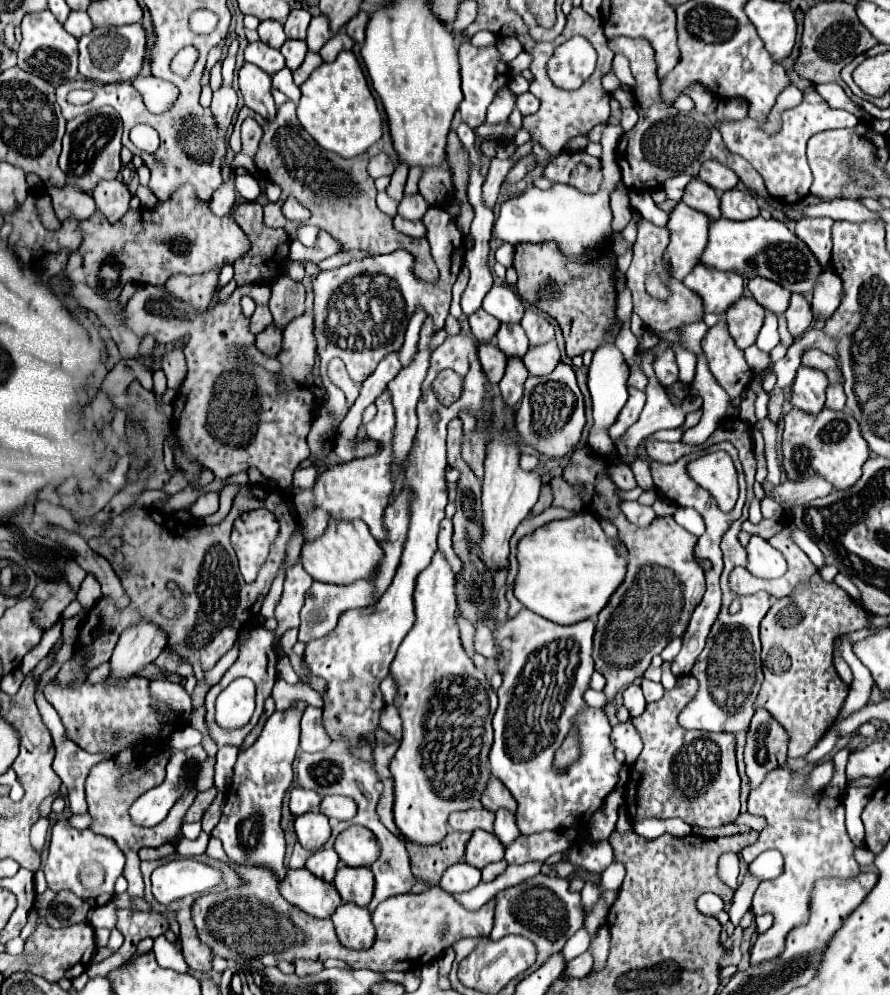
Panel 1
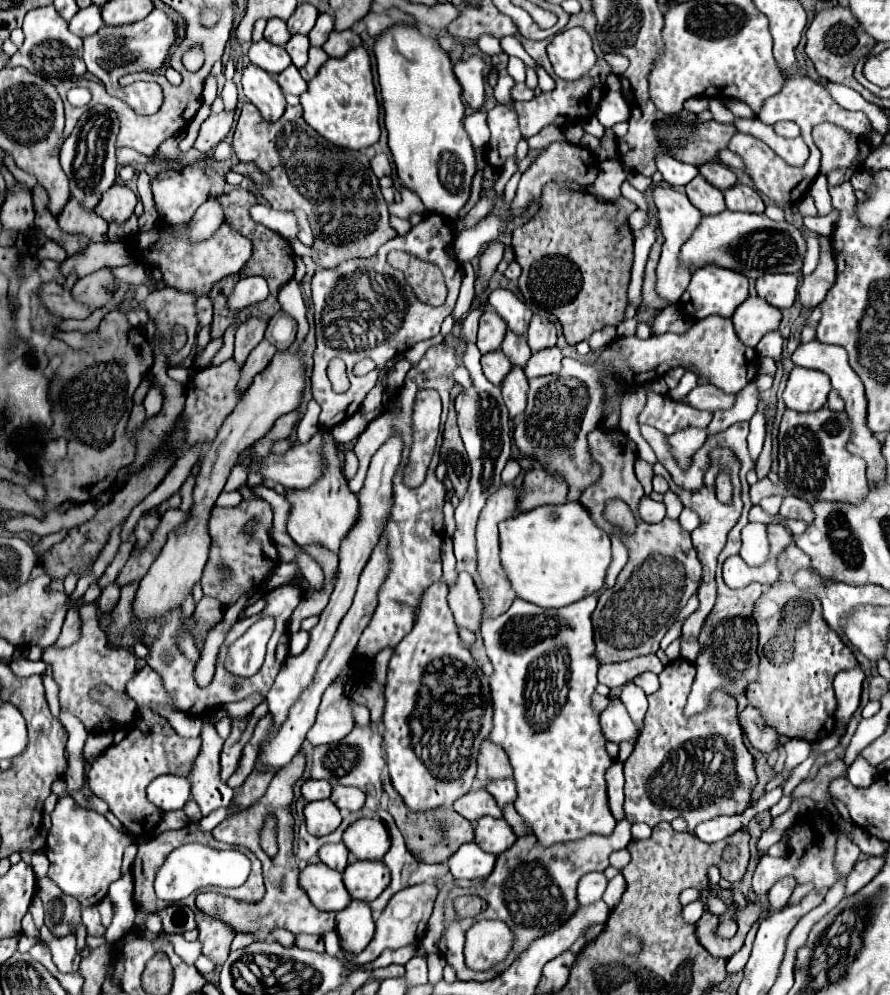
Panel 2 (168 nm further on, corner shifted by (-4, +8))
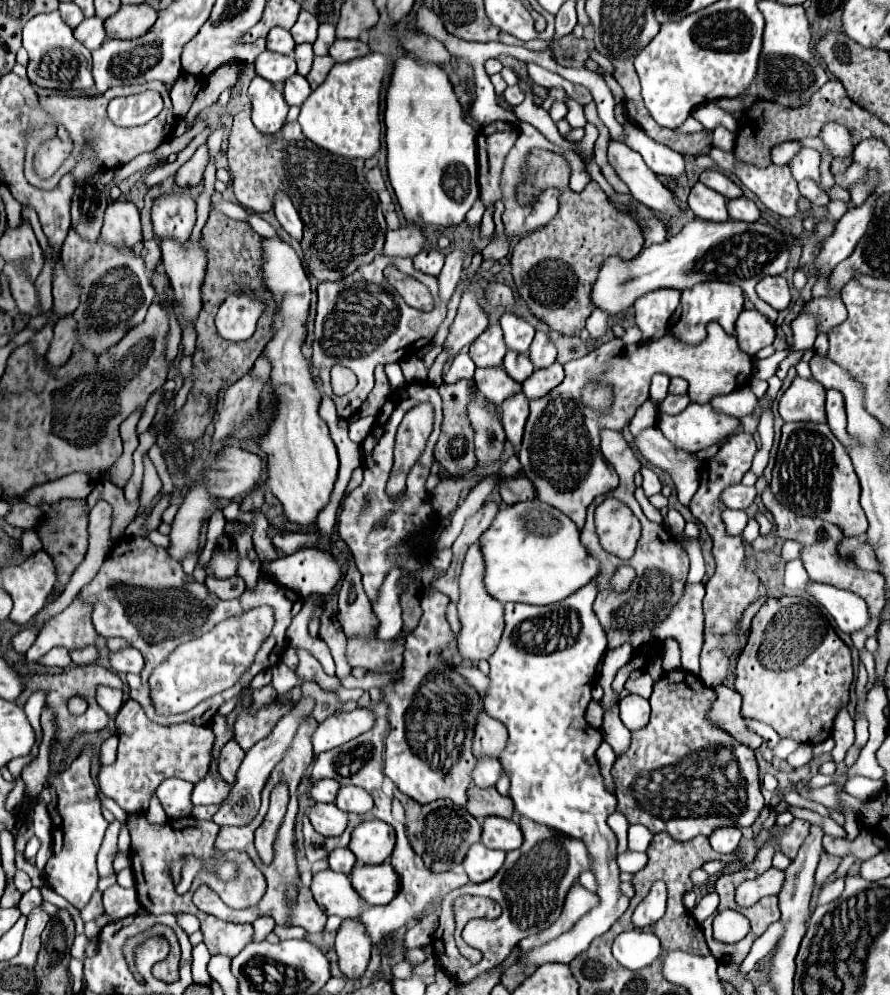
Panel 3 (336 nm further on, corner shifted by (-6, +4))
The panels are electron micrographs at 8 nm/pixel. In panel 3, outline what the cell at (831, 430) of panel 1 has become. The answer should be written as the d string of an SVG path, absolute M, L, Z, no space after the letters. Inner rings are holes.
M799 421L783 425L771 489L777 501L797 515L811 515L839 525L845 535L863 535L867 531L865 513L859 503L859 479L845 447L829 431L827 423Z

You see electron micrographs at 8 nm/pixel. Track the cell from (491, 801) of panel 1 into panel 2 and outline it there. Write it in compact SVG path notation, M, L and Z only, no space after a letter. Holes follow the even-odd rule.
M485 739L479 749L477 777L481 783L487 783L489 779L499 779L499 777L501 779L511 777L511 765L509 765L509 757L505 749L495 745L489 739Z

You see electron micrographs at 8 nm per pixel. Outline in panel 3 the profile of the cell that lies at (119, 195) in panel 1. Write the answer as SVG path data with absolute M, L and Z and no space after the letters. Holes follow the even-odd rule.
M111 201L105 209L105 221L101 229L101 239L113 245L135 247L141 243L141 223L139 209L131 201Z

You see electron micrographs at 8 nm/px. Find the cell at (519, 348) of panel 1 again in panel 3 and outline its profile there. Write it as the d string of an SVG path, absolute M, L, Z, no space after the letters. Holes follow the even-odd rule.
M507 351L505 359L503 359L503 367L519 383L523 383L533 373L533 369L535 369L527 355L517 355L515 351Z

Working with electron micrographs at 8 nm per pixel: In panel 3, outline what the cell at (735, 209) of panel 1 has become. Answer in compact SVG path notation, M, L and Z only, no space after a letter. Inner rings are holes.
M737 197L727 201L727 209L729 209L729 217L735 221L757 221L761 217L759 207L747 197Z

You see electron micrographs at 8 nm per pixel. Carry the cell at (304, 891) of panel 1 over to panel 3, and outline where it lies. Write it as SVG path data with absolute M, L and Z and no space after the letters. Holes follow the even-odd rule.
M331 869L315 873L311 891L317 905L327 915L337 915L341 919L355 919L361 915L363 899L351 887L351 879L343 873L335 873Z

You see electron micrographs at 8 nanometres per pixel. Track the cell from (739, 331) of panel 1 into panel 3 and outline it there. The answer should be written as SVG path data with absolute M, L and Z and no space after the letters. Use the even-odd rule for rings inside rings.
M757 309L743 311L735 323L735 335L741 351L755 355L759 349L767 347L775 339L775 325L761 315Z

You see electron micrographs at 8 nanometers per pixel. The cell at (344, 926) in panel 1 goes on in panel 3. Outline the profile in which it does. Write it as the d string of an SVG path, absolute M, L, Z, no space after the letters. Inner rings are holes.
M343 919L337 931L339 969L347 979L359 979L371 959L371 939L359 919Z

